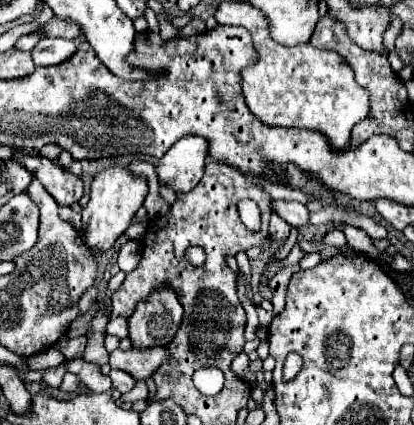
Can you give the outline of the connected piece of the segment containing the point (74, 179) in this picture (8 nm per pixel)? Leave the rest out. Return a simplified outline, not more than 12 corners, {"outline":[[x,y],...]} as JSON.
{"outline":[[40,155],[18,161],[58,203],[84,195],[82,177]]}

